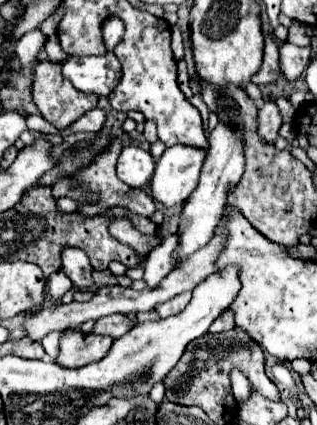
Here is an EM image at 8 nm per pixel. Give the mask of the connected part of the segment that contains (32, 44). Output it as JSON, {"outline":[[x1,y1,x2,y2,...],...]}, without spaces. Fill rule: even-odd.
{"outline":[[26,33,20,41,18,41,18,47,16,47,16,53,22,61,22,67,28,67,36,61,36,55,38,51,44,47,46,43,46,37,42,33]]}

